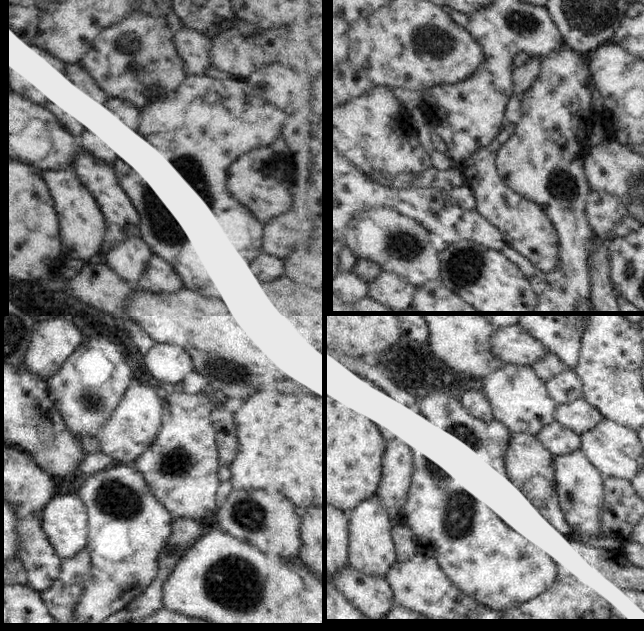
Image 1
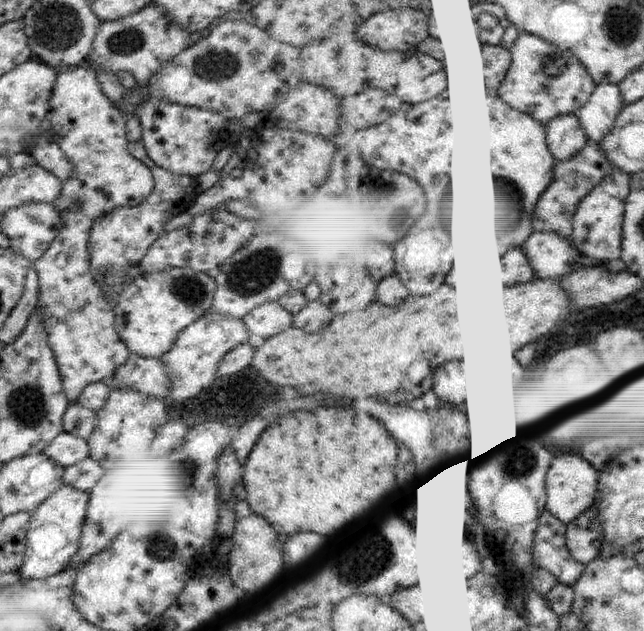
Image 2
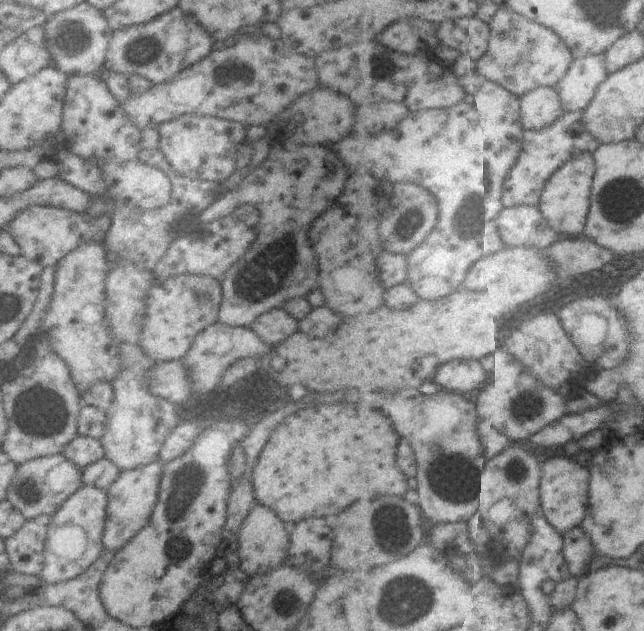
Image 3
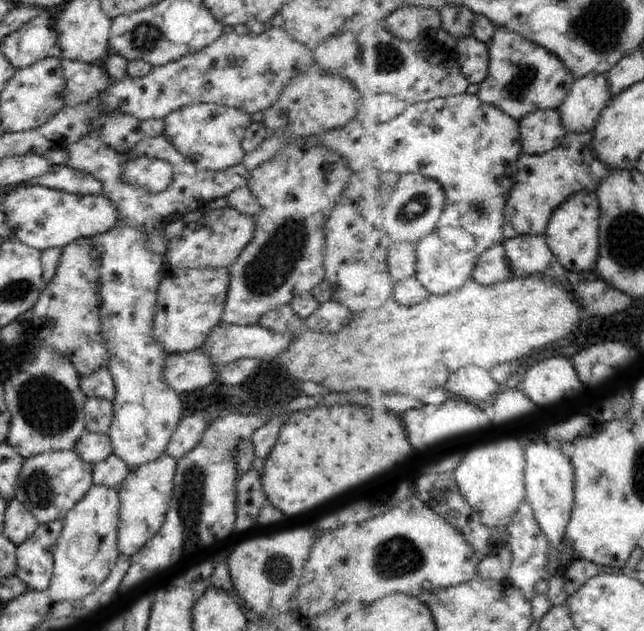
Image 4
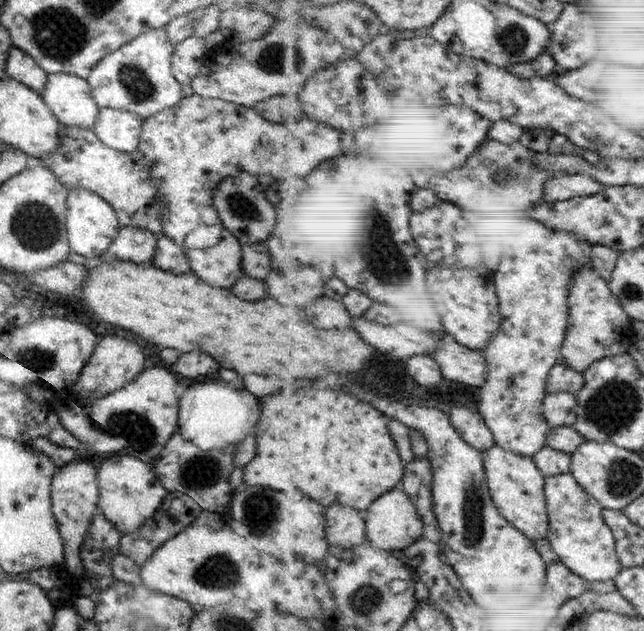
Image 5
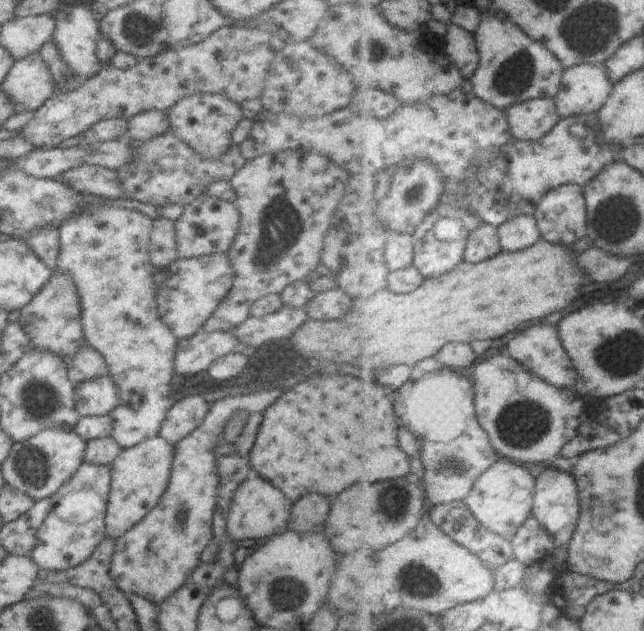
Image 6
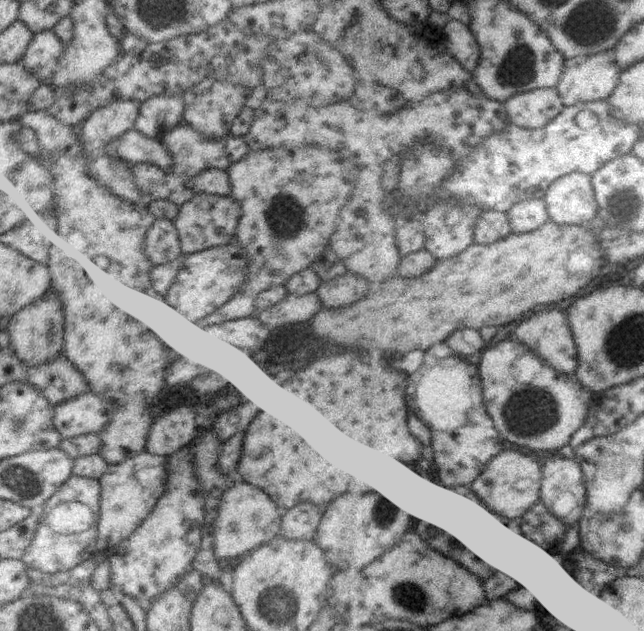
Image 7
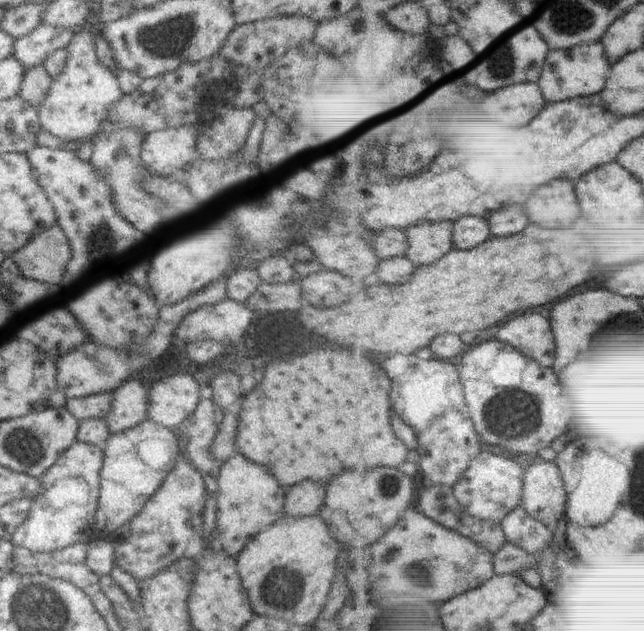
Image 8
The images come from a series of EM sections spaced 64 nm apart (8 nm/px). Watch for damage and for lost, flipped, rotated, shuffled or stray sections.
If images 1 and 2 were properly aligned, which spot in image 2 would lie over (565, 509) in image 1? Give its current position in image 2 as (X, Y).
(68, 546)

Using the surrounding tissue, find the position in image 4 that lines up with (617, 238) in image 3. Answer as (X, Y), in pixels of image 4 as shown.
(630, 282)

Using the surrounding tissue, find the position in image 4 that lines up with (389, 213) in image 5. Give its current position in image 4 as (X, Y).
(269, 215)

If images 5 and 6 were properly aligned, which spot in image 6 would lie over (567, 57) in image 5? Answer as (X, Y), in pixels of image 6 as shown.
(86, 49)

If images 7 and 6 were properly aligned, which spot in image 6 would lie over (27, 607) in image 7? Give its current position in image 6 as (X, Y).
(30, 603)

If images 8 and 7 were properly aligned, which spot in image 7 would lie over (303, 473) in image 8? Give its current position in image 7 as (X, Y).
(299, 493)

